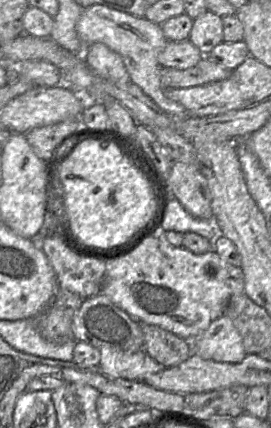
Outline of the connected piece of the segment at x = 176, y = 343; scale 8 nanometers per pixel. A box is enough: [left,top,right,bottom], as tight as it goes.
[140,322,193,367]

